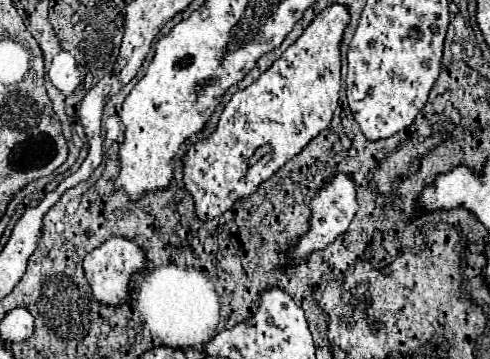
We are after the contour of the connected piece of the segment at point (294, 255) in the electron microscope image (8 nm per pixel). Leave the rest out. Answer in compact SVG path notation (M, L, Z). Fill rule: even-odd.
M334 173L330 175L320 189L316 189L316 195L310 199L310 229L300 235L288 249L286 257L290 259L290 265L300 265L306 261L314 251L326 249L330 243L334 243L352 223L356 211L358 211L358 201L356 201L356 183L348 173Z

